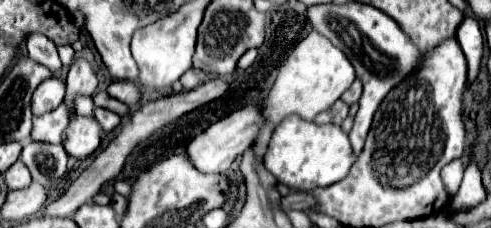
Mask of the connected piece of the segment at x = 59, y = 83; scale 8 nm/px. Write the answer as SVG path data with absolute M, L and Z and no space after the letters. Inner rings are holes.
M59 76L41 82L33 94L33 114L45 114L57 108L65 100L65 90L65 80L61 80Z

